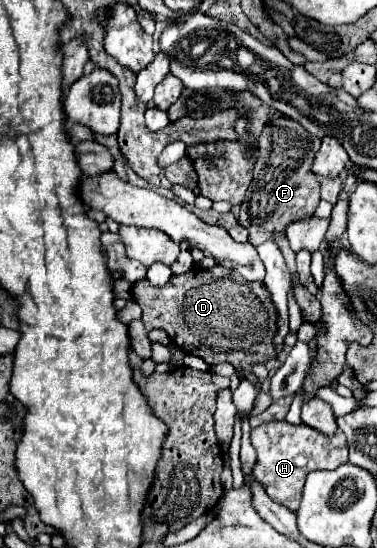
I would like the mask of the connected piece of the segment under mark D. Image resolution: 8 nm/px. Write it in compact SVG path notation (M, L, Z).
M194 266L186 274L172 274L160 288L148 280L138 280L132 284L132 298L142 308L146 330L162 328L174 346L200 356L210 366L230 362L250 374L250 364L264 364L272 356L272 338L276 334L272 298L262 282L248 282L236 270L224 266L202 270Z

